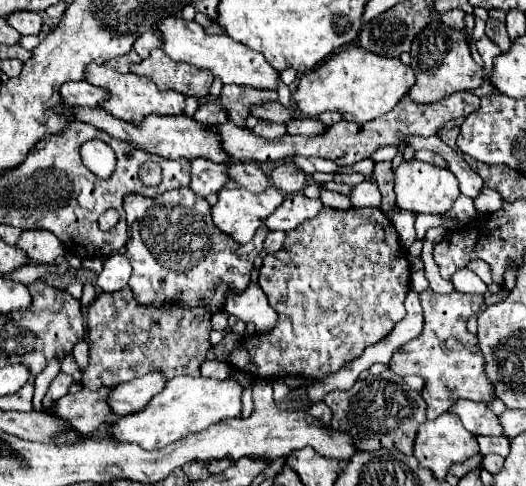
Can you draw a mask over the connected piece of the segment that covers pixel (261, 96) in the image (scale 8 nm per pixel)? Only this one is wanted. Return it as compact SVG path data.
M223 86L219 98L223 98L223 108L227 110L229 122L243 128L247 116L251 114L251 108L277 100L277 94L271 94L267 90L247 90L241 86Z

